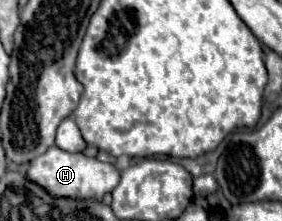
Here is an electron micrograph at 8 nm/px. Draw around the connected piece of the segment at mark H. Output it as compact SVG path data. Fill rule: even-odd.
M52 146L42 156L30 162L28 174L34 184L42 186L54 198L74 198L74 200L102 200L106 192L112 192L120 182L120 172L110 162L100 162L96 158L88 158L84 154L66 152L58 146Z

